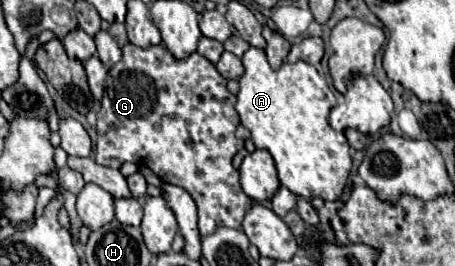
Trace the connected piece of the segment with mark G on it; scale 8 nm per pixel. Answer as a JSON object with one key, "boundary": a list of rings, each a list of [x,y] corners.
{"boundary":[[[133,44],[123,46],[123,58],[107,76],[101,110],[97,112],[97,154],[95,160],[109,168],[121,168],[125,162],[147,164],[159,178],[185,188],[199,210],[201,236],[213,234],[217,228],[241,228],[245,212],[253,200],[239,186],[239,172],[233,168],[233,156],[243,148],[243,140],[235,136],[239,114],[235,112],[235,96],[227,90],[227,80],[217,68],[193,52],[177,60],[163,44],[139,48]]]}

